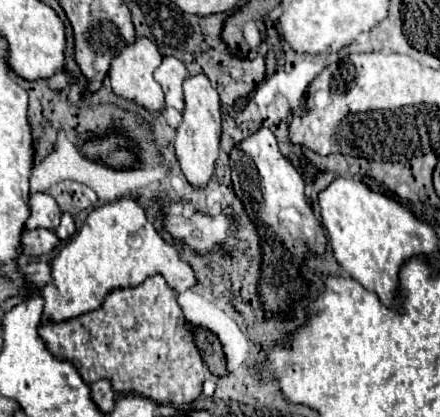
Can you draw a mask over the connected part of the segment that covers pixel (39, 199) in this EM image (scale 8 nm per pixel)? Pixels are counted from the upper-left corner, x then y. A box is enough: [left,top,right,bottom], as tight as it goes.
[25,192,61,230]

